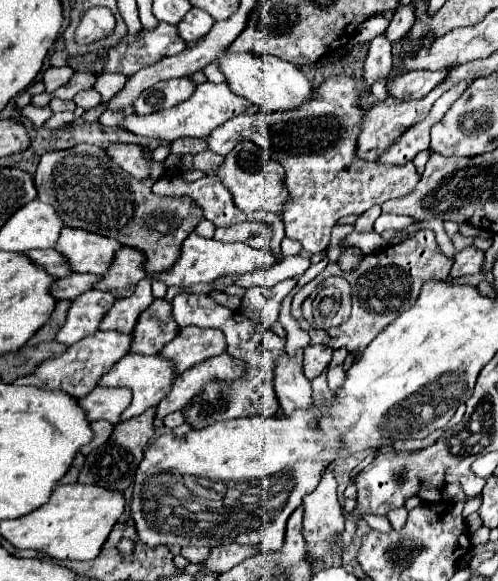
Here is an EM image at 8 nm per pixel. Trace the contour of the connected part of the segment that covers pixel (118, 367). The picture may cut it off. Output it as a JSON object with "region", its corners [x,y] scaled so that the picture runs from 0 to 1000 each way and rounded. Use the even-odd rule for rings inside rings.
{"region":[[[253,609],[213,644],[205,644],[205,651],[197,654],[197,664],[213,664],[213,668],[261,668],[265,671],[265,692],[261,692],[261,699],[241,716],[241,723],[257,723],[257,719],[281,716],[293,702],[313,699],[341,675],[341,664],[345,664],[349,651],[353,651],[349,627],[341,620],[321,616],[321,613]]]}

